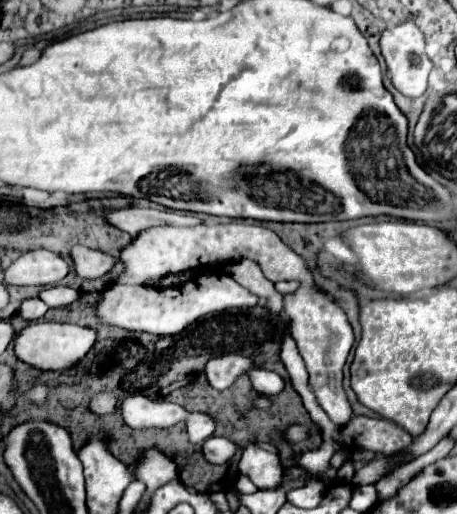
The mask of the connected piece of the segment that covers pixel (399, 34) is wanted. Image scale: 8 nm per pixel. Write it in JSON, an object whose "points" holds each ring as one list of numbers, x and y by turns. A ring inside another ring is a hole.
{"points":[[402,23,396,27,388,27,382,33,380,49,382,49,382,57,386,61,388,75,394,87,402,95,420,97,426,91,426,79,428,79,428,73,432,71,432,61,424,53,424,35,420,33,420,29,414,23]]}

